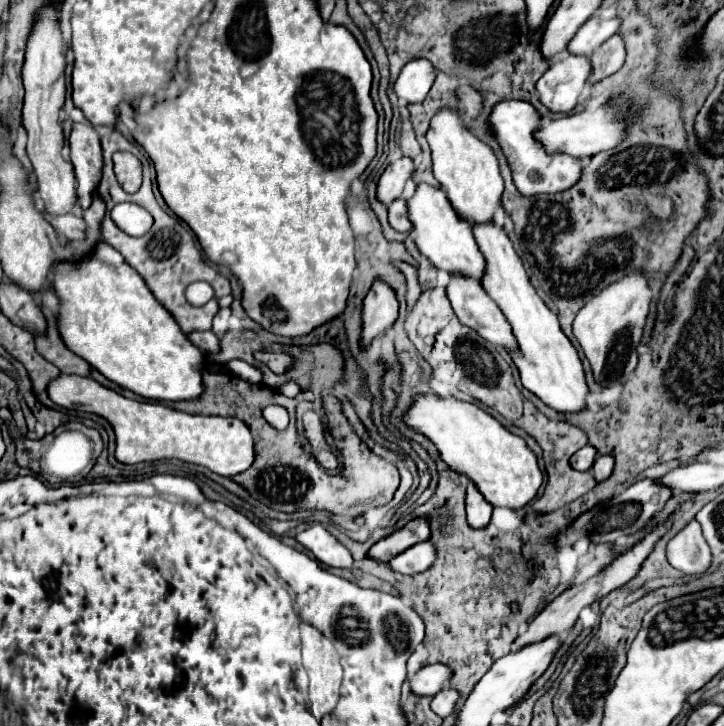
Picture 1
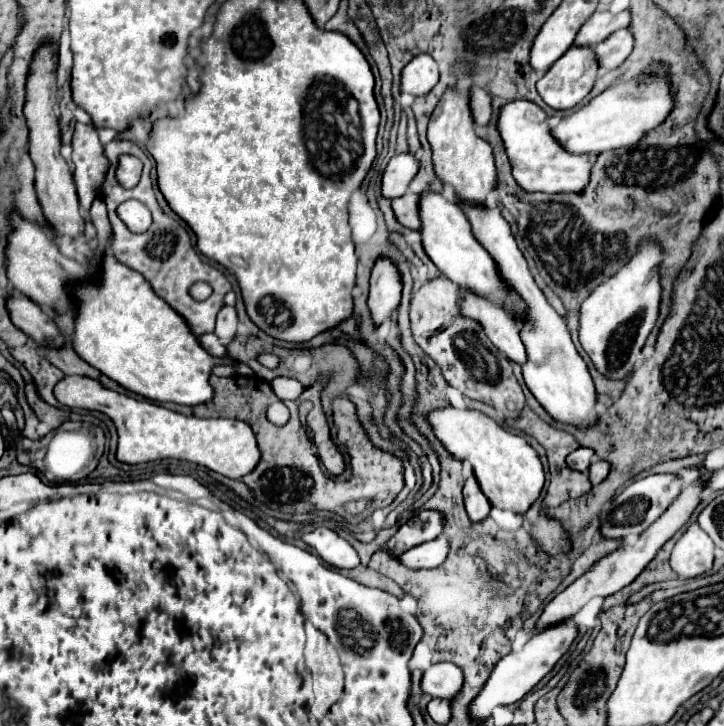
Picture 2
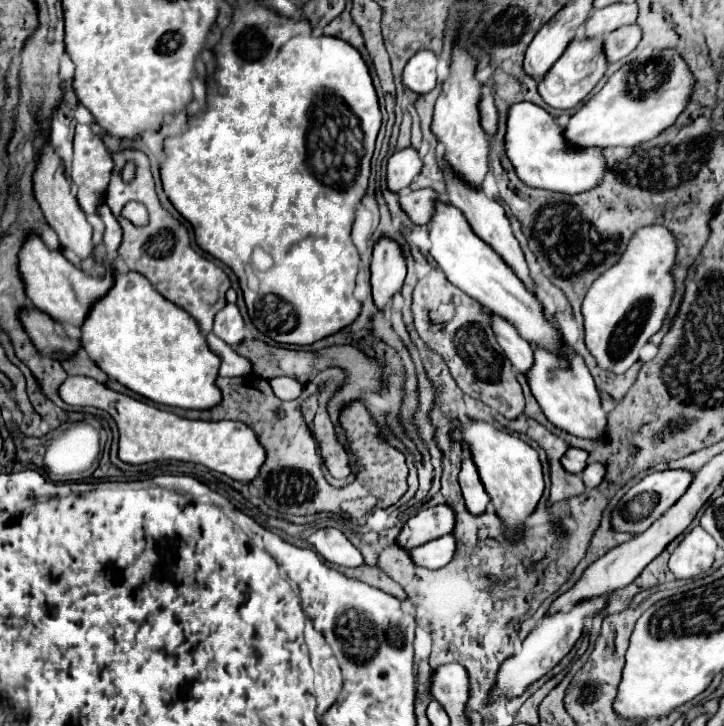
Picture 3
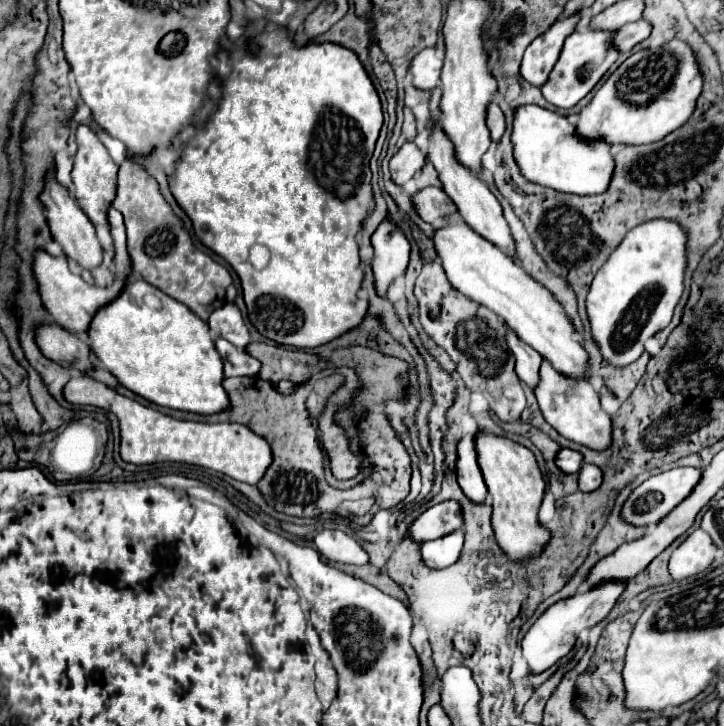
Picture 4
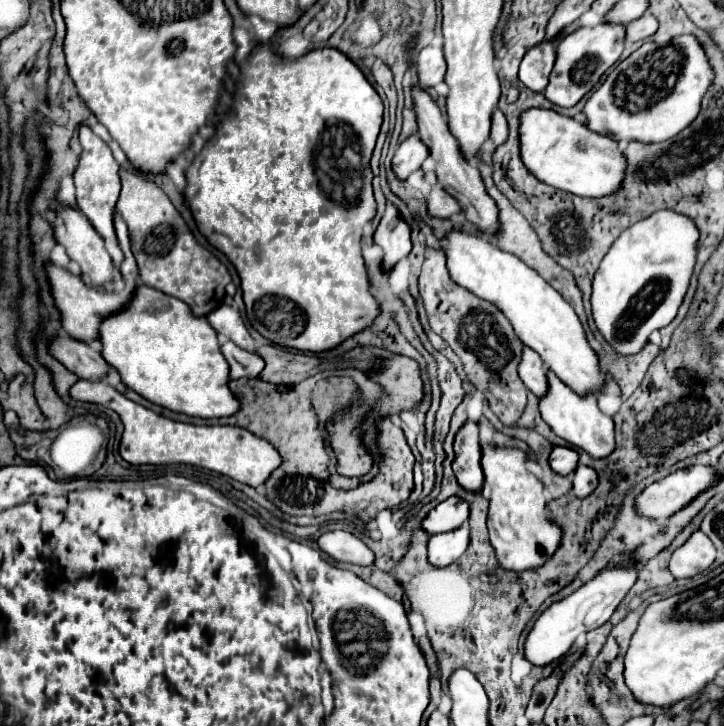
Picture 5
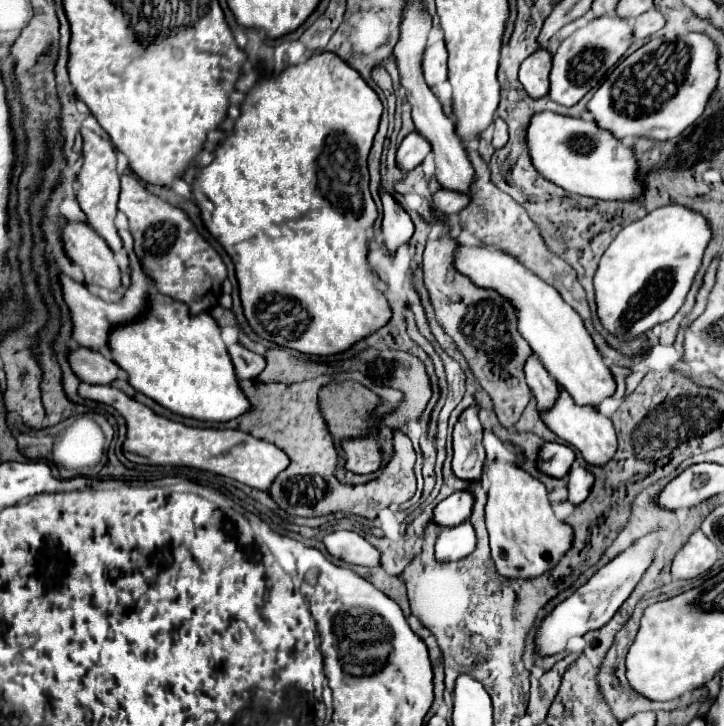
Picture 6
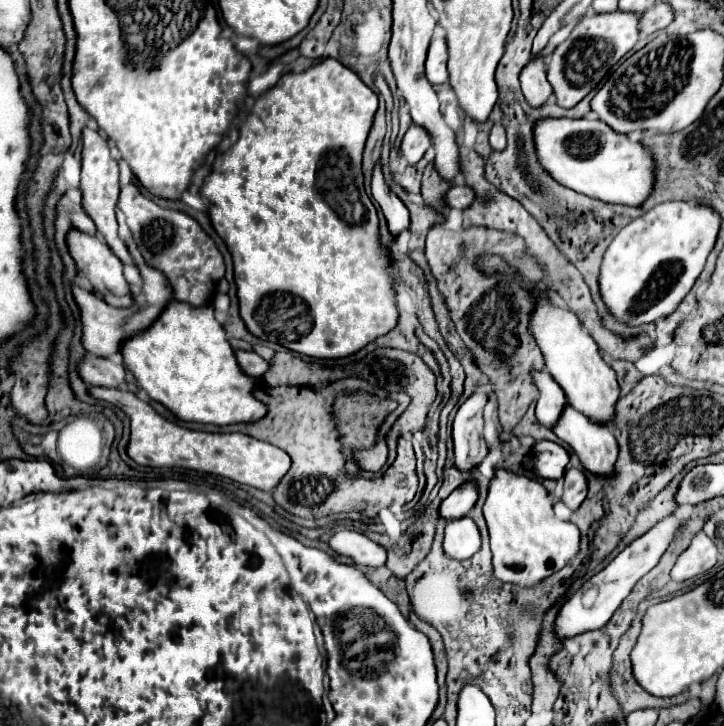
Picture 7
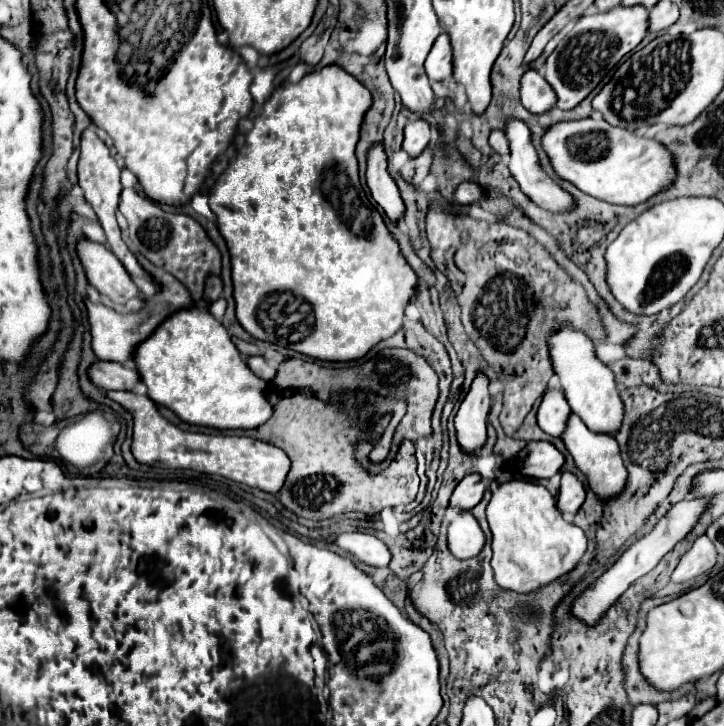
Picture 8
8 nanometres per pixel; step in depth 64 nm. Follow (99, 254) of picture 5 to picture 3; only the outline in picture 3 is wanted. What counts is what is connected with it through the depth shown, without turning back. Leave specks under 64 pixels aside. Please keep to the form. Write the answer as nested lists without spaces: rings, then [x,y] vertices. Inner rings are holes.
[[[44,144],[44,150],[42,150],[44,156],[40,156],[40,164],[38,164],[38,170],[34,174],[34,194],[36,194],[36,200],[44,212],[44,218],[46,222],[50,224],[50,228],[58,234],[58,240],[60,240],[60,246],[64,250],[70,250],[74,252],[80,260],[88,260],[88,258],[94,258],[94,240],[92,240],[92,226],[88,224],[82,208],[78,206],[78,200],[72,192],[72,184],[70,180],[62,174],[62,168],[60,168],[60,162],[54,154],[54,148],[50,144]]]

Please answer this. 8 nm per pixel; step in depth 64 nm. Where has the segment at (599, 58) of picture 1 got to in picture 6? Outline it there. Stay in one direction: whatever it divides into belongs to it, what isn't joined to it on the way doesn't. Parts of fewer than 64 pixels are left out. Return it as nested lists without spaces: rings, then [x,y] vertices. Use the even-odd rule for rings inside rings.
[[[656,8],[644,12],[642,16],[638,16],[634,20],[634,36],[636,38],[648,38],[662,28],[664,28],[664,16],[662,16],[662,12],[656,12]]]

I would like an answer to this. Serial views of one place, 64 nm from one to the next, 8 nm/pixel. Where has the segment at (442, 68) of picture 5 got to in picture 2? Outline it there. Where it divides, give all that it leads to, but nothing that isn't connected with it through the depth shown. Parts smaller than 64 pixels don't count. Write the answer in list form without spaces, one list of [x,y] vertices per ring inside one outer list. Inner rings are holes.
[[[428,54],[414,56],[402,70],[402,92],[410,92],[414,96],[428,94],[438,82],[438,66],[436,60]]]

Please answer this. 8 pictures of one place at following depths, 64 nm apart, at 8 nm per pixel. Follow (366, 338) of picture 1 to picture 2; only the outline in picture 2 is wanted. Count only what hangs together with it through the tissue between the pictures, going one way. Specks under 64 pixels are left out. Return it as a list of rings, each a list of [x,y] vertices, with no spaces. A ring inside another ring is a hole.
[[[380,256],[372,268],[370,298],[368,298],[368,306],[376,326],[380,326],[398,306],[400,292],[402,292],[402,276],[398,266],[392,262],[392,258]]]

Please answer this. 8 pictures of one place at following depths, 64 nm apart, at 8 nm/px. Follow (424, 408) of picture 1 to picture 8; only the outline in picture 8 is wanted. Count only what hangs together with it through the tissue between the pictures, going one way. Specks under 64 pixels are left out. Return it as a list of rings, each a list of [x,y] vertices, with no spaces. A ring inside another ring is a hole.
[[[510,480],[500,484],[486,508],[492,530],[492,568],[500,588],[528,594],[552,580],[568,574],[586,552],[586,536],[562,518],[556,498],[540,484],[526,480]]]

